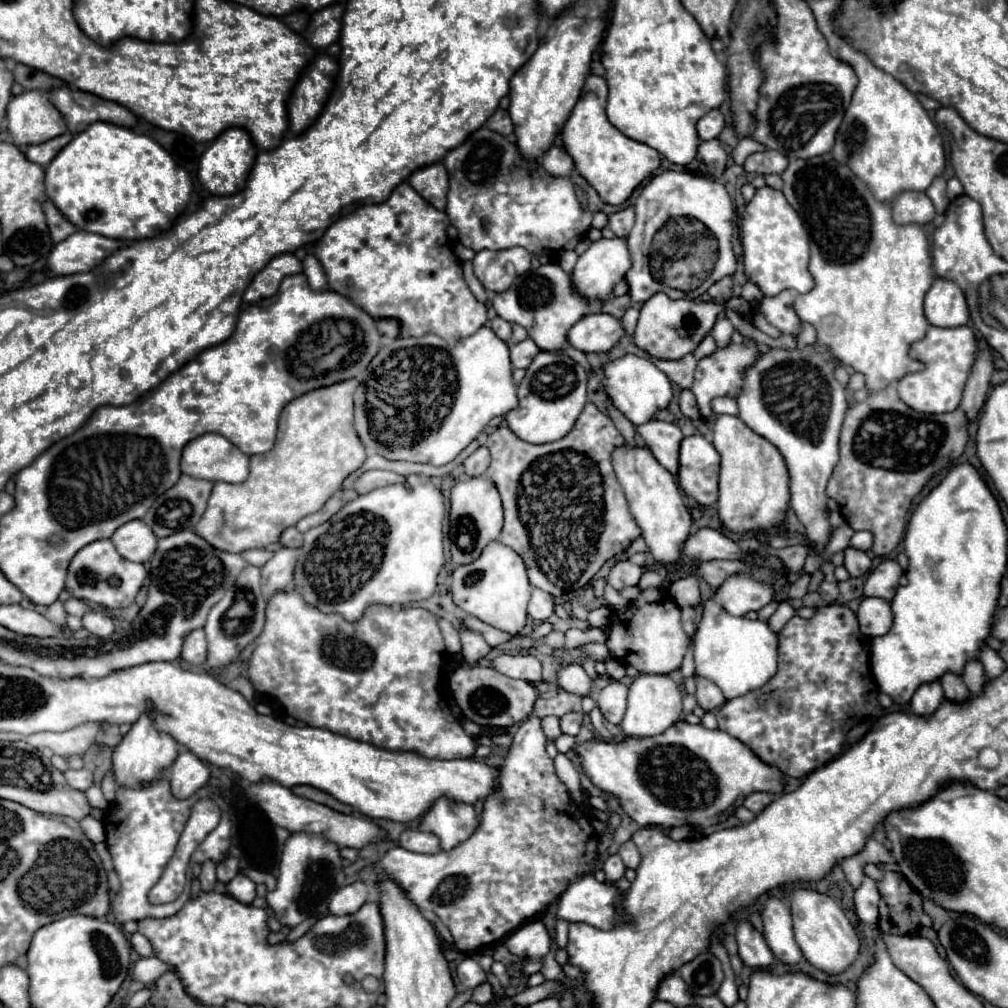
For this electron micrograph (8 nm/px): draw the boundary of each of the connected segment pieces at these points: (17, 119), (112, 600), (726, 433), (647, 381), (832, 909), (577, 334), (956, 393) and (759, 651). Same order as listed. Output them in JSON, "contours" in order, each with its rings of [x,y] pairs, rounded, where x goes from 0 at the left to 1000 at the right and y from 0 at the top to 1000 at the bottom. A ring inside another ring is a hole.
{"contours":[[[[23,90],[9,100],[7,128],[15,144],[45,142],[66,132],[64,118],[43,90]]],[[[100,535],[100,537],[92,537],[92,539],[84,541],[72,553],[72,557],[68,561],[64,582],[72,588],[74,594],[86,594],[90,598],[114,604],[114,602],[128,602],[128,600],[132,600],[134,590],[140,584],[144,572],[146,572],[146,564],[140,559],[126,557],[124,553],[120,553],[116,549],[114,541],[108,535]],[[108,572],[120,574],[120,580],[118,582],[110,582],[108,580]]],[[[711,412],[707,441],[715,451],[711,506],[719,525],[741,529],[773,523],[783,503],[783,469],[771,443],[763,441],[763,438],[727,412]]],[[[620,352],[616,356],[604,358],[600,362],[600,386],[604,396],[608,398],[608,402],[628,420],[628,422],[638,422],[644,416],[648,416],[648,412],[656,406],[662,406],[666,396],[668,396],[668,386],[666,386],[666,378],[662,376],[662,372],[652,366],[644,356],[640,354],[632,354],[632,352]]],[[[787,882],[783,886],[785,894],[785,910],[787,910],[787,924],[791,938],[797,943],[797,949],[811,961],[828,967],[840,961],[852,947],[852,932],[848,928],[846,918],[834,904],[834,900],[818,886],[809,882]]],[[[602,311],[578,313],[564,328],[563,340],[578,350],[602,350],[620,332],[614,316]]],[[[922,324],[920,332],[914,338],[904,340],[904,356],[914,358],[918,364],[908,370],[900,370],[890,378],[892,394],[898,402],[912,410],[941,410],[951,404],[961,366],[965,364],[965,354],[969,350],[969,334],[963,324]]],[[[705,590],[697,596],[697,610],[688,634],[689,668],[703,672],[721,693],[753,684],[771,666],[771,630],[757,616],[723,610]]]]}

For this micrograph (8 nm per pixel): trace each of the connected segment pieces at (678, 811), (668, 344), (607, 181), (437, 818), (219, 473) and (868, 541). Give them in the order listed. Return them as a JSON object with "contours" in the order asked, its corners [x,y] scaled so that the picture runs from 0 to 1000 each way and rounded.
{"contours":[[[[682,715],[668,717],[660,727],[650,731],[622,731],[618,735],[598,735],[598,733],[584,733],[570,739],[570,745],[576,753],[578,767],[598,783],[600,787],[614,793],[618,805],[636,820],[642,818],[688,818],[688,820],[701,820],[713,814],[719,814],[721,809],[729,805],[731,799],[747,785],[761,785],[761,787],[777,787],[779,773],[773,763],[751,755],[735,735],[723,731],[719,725],[703,725],[697,719],[686,719]]],[[[650,291],[644,299],[638,301],[636,313],[628,330],[628,340],[650,356],[678,356],[682,350],[688,350],[697,334],[707,326],[713,313],[713,303],[707,299],[693,297],[664,297],[660,291]]],[[[584,74],[572,104],[568,106],[566,114],[563,116],[559,124],[557,138],[559,138],[561,148],[564,148],[564,154],[570,160],[572,172],[576,172],[584,180],[584,184],[592,188],[594,195],[600,201],[616,203],[624,197],[628,188],[656,164],[656,160],[652,160],[654,152],[648,146],[614,132],[604,122],[600,114],[600,104],[602,104],[600,78],[592,74]]],[[[436,791],[416,818],[416,822],[434,826],[439,842],[453,840],[457,834],[461,834],[461,830],[469,828],[471,820],[471,801],[465,797],[447,795],[443,791]]],[[[203,430],[182,443],[180,467],[205,477],[241,479],[247,471],[247,453],[217,430]]],[[[850,527],[846,533],[844,533],[844,539],[842,543],[846,545],[854,545],[854,547],[862,547],[866,541],[866,531],[862,527]]]]}

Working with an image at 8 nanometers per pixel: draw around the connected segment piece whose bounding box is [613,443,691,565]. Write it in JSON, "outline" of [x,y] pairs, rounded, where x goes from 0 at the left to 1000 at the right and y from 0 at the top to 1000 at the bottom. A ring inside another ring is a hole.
{"outline":[[[620,439],[616,443],[610,443],[608,463],[624,497],[624,505],[632,521],[636,521],[636,529],[642,537],[646,551],[658,561],[670,561],[676,551],[676,537],[684,533],[686,523],[686,511],[678,501],[678,489],[672,481],[670,471],[654,461],[642,441],[634,443]]]}

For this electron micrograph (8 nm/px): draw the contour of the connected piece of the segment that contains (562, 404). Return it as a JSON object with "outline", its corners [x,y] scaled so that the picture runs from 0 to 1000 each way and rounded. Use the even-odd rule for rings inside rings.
{"outline":[[[572,362],[572,386],[564,388],[563,392],[559,394],[551,394],[551,396],[537,396],[535,392],[531,392],[529,388],[525,386],[515,386],[513,388],[513,394],[515,394],[515,404],[505,408],[503,410],[503,420],[505,420],[505,426],[517,434],[519,438],[525,438],[525,439],[545,439],[545,438],[553,438],[557,434],[561,434],[572,414],[576,412],[580,400],[582,400],[582,370]]]}

